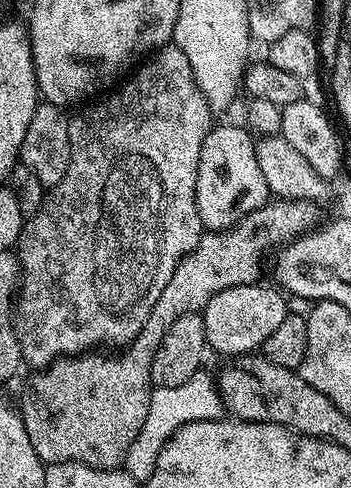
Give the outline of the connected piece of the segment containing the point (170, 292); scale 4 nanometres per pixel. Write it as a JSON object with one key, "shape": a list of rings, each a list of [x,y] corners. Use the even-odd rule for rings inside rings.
{"shape":[[[275,198],[262,208],[253,210],[253,214],[241,218],[232,228],[225,228],[222,232],[204,231],[199,245],[182,260],[177,270],[173,270],[173,278],[169,278],[165,290],[161,290],[157,306],[153,306],[145,326],[141,326],[137,338],[133,338],[131,344],[118,354],[107,354],[111,356],[95,356],[99,354],[94,351],[77,356],[60,356],[48,368],[32,371],[31,377],[24,382],[23,389],[19,392],[19,400],[17,396],[17,407],[19,417],[25,422],[25,430],[34,438],[36,450],[45,454],[46,459],[51,462],[72,460],[78,464],[87,464],[90,468],[120,467],[123,459],[127,457],[129,446],[133,446],[133,438],[137,438],[137,430],[141,430],[145,423],[145,414],[149,414],[153,391],[153,354],[157,354],[157,346],[161,346],[169,326],[173,326],[173,322],[177,322],[181,314],[202,313],[209,298],[213,298],[213,294],[221,294],[221,290],[256,283],[260,279],[259,263],[262,262],[263,255],[312,231],[320,223],[319,208],[318,203],[309,200]]]}

